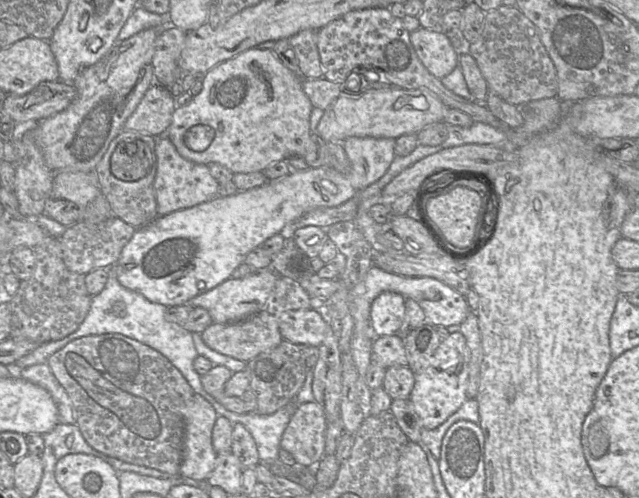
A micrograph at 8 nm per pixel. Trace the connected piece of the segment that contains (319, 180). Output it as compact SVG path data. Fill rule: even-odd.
M349 137L342 142L342 146L344 147L345 153L351 163L351 170L349 173L340 173L330 166L308 168L302 171L291 171L289 174L280 179L268 180L264 185L260 187L256 187L246 191L238 191L231 196L216 196L207 202L195 205L193 207L177 210L163 216L158 216L147 225L136 229L131 240L124 246L119 260L116 264L114 264L116 265L116 274L119 283L129 290L136 291L142 294L150 302L160 303L167 307L184 305L187 303L188 300L194 298L195 296L200 295L221 284L222 282L231 277L233 271L244 262L247 254L251 252L254 248L259 247L265 240L267 240L271 236L284 231L290 223L296 221L306 213L317 208L336 207L345 203L351 198L356 197L360 191L378 181L385 174L395 157L395 139L392 138ZM199 281L205 282L205 288L202 290L198 286Z

